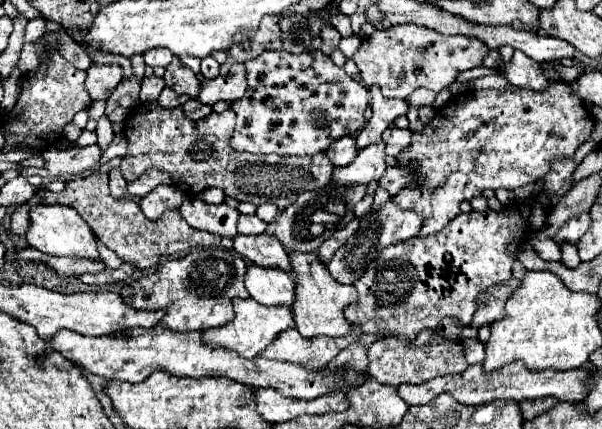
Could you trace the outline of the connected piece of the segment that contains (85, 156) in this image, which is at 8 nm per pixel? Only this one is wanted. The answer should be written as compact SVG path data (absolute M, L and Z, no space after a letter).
M99 145L91 147L81 147L81 149L45 149L41 153L45 159L45 165L41 168L22 167L20 176L41 175L41 177L57 177L57 175L79 175L79 173L89 173L99 165L101 149Z

